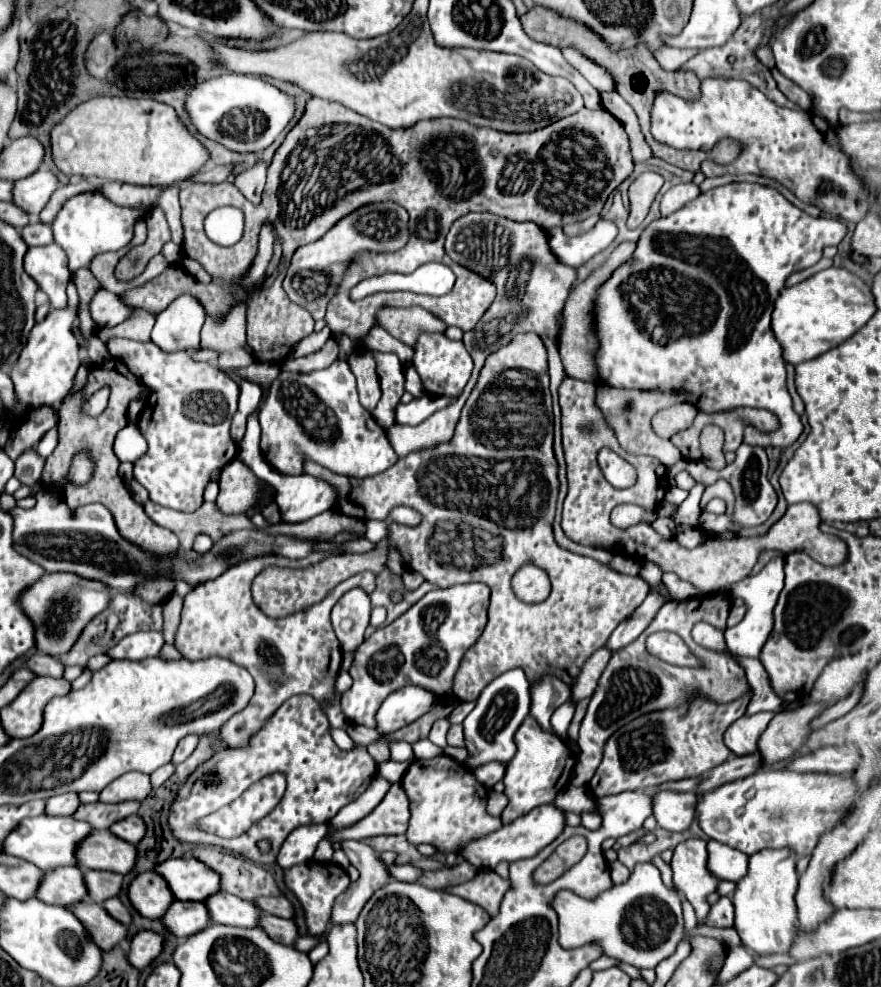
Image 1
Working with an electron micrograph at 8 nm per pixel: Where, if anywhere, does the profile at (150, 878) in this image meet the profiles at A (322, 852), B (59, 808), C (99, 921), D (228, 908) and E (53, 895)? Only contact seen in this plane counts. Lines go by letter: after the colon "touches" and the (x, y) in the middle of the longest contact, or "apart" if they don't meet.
A: apart
B: apart
C: apart
D: apart
E: apart

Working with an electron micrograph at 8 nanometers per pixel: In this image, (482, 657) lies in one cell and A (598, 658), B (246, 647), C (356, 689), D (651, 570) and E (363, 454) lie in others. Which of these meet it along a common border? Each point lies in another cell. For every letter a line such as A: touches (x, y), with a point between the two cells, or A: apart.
A: touches (584, 663)
B: touches (299, 567)
C: touches (481, 630)
D: touches (644, 581)
E: touches (318, 464)

